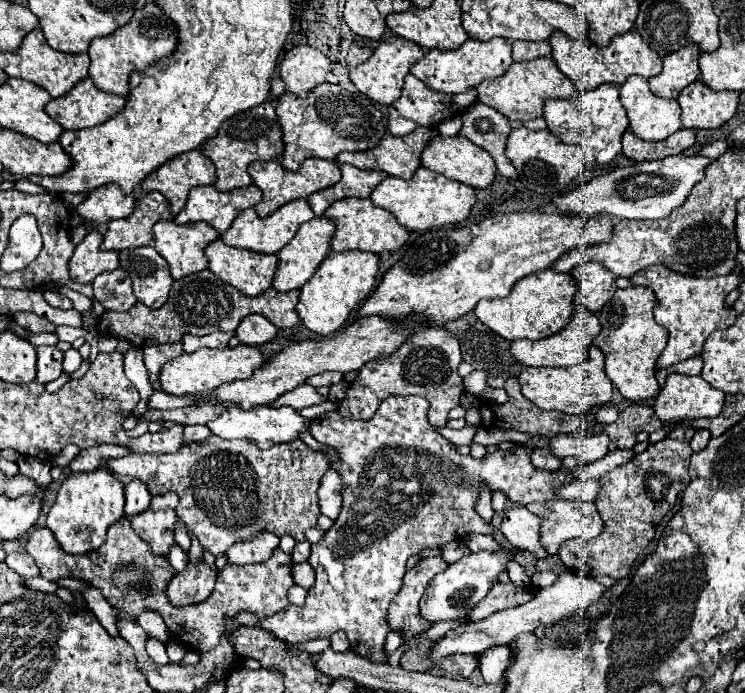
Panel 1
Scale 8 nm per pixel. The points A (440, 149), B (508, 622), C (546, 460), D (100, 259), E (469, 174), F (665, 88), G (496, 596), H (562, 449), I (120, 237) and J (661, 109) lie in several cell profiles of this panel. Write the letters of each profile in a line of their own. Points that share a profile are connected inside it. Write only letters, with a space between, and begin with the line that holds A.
A E
B
C
D
F
G
H
I
J

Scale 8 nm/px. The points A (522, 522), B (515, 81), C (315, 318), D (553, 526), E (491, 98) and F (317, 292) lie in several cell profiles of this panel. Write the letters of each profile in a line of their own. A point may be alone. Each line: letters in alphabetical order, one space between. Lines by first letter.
A
B E
C F
D

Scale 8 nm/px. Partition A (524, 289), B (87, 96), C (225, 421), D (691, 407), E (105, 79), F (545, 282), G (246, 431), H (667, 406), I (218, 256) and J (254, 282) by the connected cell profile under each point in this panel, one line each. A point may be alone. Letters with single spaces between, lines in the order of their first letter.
A F
B
C G
D H
E
I J

